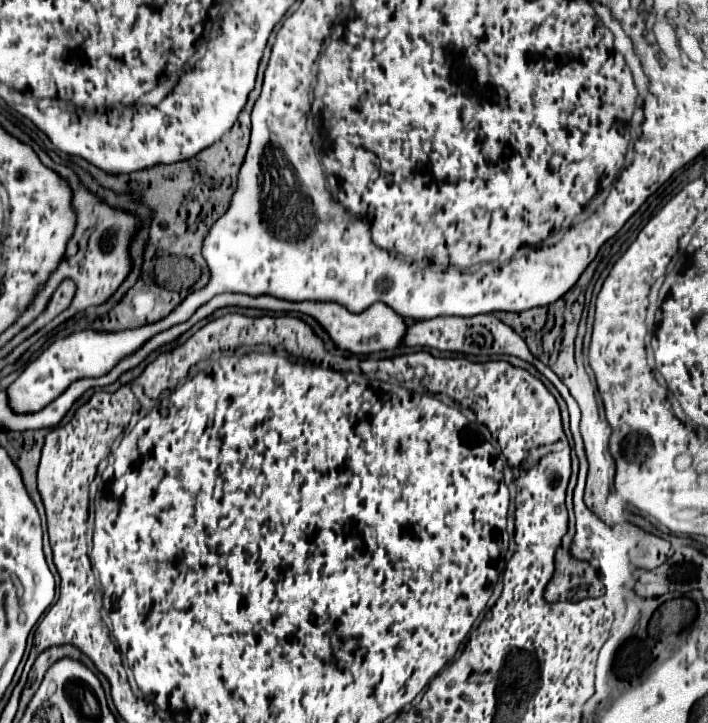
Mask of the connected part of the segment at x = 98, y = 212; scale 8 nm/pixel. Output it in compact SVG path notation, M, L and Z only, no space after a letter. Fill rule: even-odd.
M70 170L70 188L72 188L72 208L76 214L76 230L66 244L64 260L72 268L70 280L74 280L76 284L76 294L70 306L64 312L60 312L46 330L56 328L58 324L62 324L64 320L72 318L76 312L88 306L98 306L106 302L106 298L122 284L122 280L130 270L130 256L128 256L130 234L134 234L138 226L136 218L102 204L94 194L80 188L78 178L72 170Z

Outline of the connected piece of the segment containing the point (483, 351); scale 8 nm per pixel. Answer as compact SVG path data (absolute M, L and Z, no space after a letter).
M482 314L482 316L470 316L470 318L460 318L460 316L442 316L442 318L432 318L432 320L422 320L416 322L408 328L404 336L406 346L422 346L422 348L436 348L442 352L462 352L462 354L476 354L476 356L492 356L492 354L512 354L522 360L536 366L536 369L546 378L558 378L547 365L532 356L528 350L526 342L518 332L514 332L508 324L498 320L492 314Z

